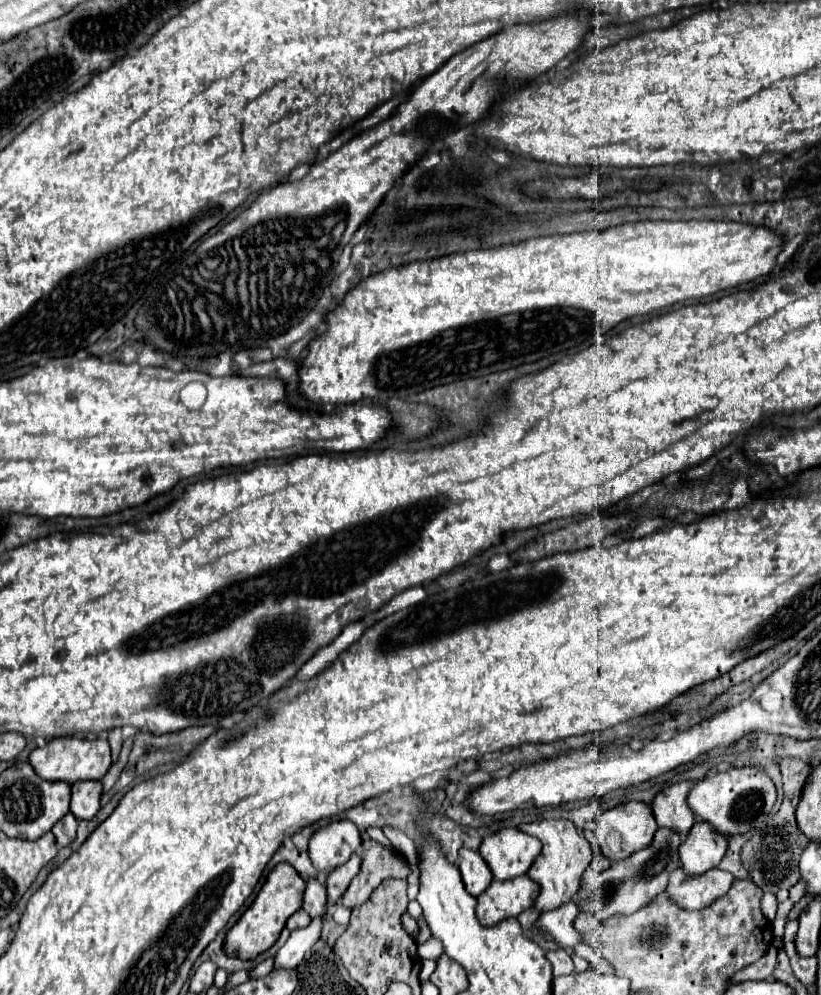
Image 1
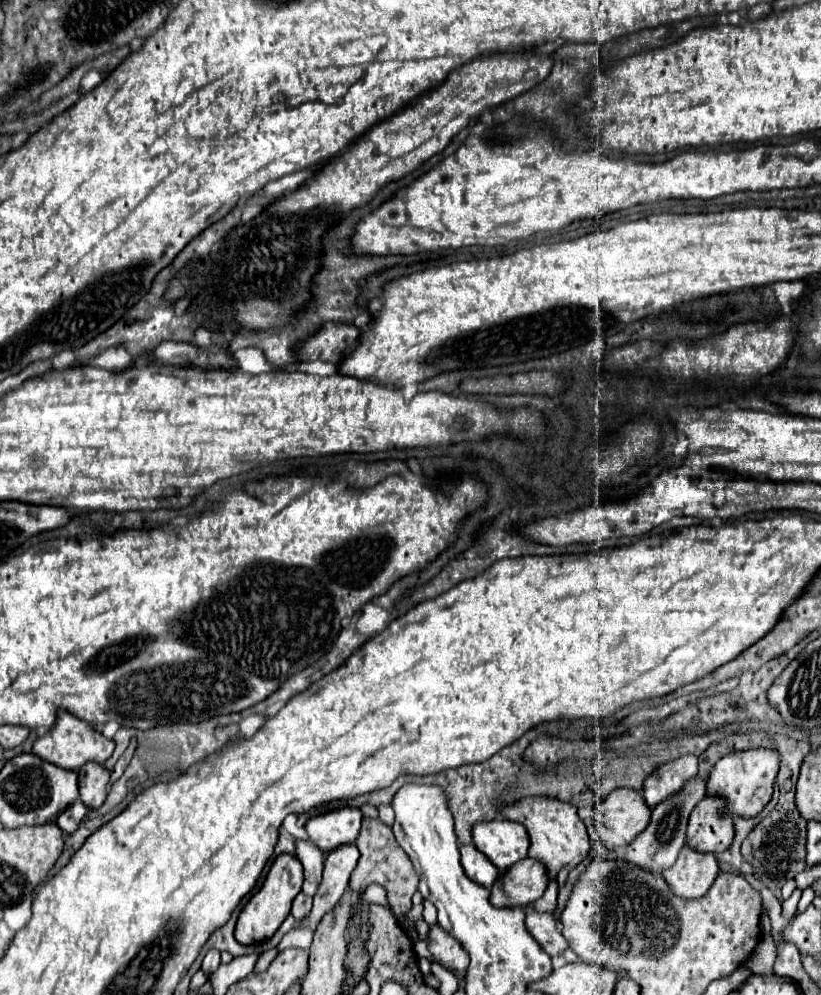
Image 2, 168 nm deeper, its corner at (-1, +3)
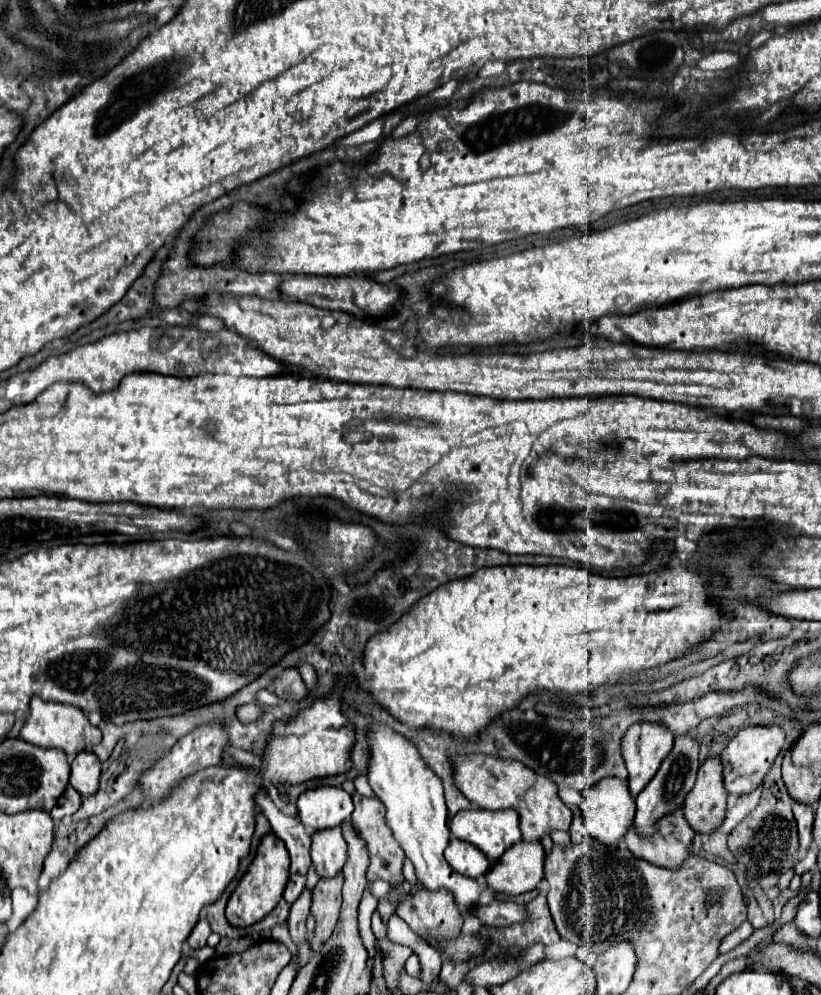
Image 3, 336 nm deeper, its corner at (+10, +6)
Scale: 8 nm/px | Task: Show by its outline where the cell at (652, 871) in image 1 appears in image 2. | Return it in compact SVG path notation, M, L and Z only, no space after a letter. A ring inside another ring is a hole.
M696 775L694 779L690 779L686 783L686 787L682 787L680 793L664 799L664 803L656 805L652 809L652 819L650 819L650 825L644 829L644 833L640 833L630 845L628 845L628 853L626 853L626 861L638 865L638 867L644 867L652 873L660 873L668 867L674 865L684 841L686 841L686 825L688 825L688 817L690 817L690 811L694 809L694 805L698 801L702 801L706 797L706 781Z

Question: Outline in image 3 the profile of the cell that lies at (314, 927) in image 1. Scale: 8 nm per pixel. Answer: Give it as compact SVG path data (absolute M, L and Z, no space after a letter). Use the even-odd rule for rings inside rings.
M333 828L333 832L317 832L311 840L311 858L319 878L337 876L347 862L347 842L341 828Z

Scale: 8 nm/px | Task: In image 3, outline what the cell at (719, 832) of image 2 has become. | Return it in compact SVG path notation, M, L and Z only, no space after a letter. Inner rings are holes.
M709 758L701 764L697 782L683 804L685 820L699 834L713 834L727 814L727 792L721 784L721 762Z

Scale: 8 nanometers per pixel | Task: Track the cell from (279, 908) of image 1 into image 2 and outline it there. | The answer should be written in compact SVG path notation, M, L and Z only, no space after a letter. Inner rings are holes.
M282 853L272 861L272 867L260 887L258 893L254 893L250 897L250 901L244 905L238 923L236 923L236 939L244 945L252 945L252 943L260 943L270 939L278 927L282 925L282 921L288 917L290 913L290 905L294 901L294 897L302 891L302 867L300 861L296 859L296 855L290 853Z

